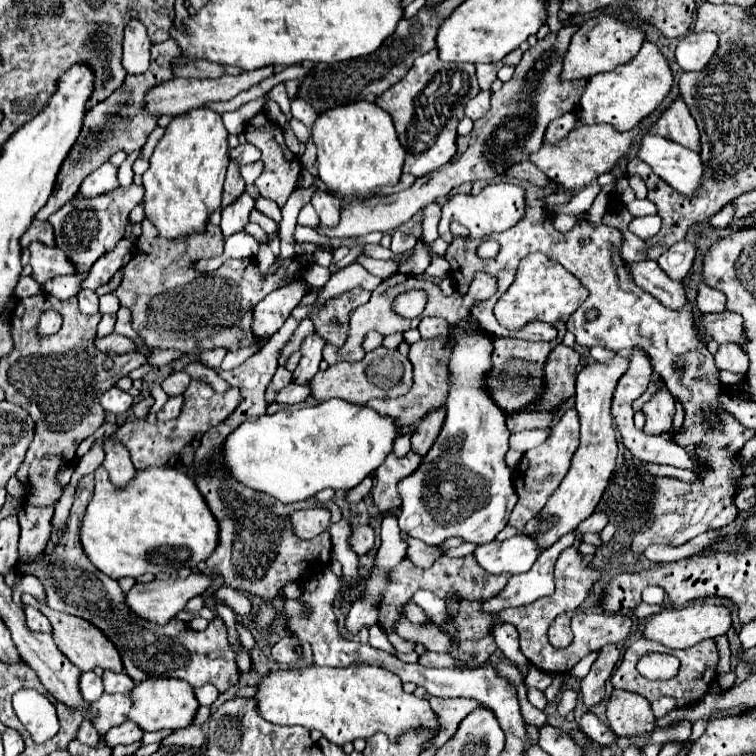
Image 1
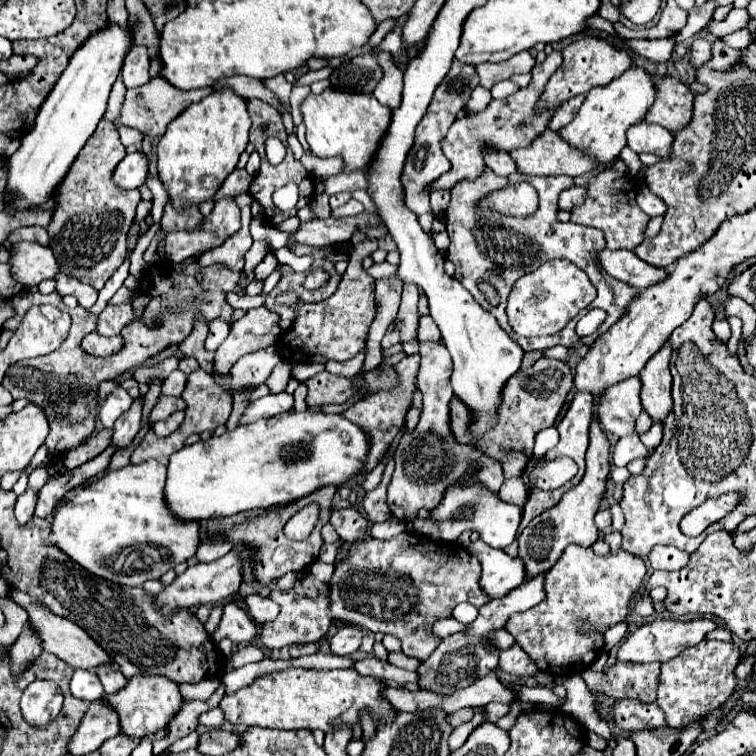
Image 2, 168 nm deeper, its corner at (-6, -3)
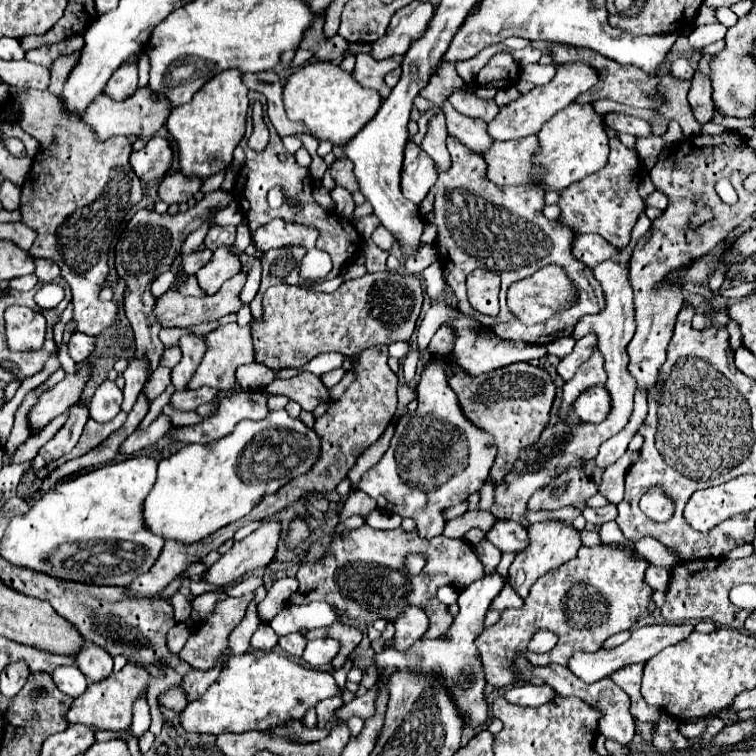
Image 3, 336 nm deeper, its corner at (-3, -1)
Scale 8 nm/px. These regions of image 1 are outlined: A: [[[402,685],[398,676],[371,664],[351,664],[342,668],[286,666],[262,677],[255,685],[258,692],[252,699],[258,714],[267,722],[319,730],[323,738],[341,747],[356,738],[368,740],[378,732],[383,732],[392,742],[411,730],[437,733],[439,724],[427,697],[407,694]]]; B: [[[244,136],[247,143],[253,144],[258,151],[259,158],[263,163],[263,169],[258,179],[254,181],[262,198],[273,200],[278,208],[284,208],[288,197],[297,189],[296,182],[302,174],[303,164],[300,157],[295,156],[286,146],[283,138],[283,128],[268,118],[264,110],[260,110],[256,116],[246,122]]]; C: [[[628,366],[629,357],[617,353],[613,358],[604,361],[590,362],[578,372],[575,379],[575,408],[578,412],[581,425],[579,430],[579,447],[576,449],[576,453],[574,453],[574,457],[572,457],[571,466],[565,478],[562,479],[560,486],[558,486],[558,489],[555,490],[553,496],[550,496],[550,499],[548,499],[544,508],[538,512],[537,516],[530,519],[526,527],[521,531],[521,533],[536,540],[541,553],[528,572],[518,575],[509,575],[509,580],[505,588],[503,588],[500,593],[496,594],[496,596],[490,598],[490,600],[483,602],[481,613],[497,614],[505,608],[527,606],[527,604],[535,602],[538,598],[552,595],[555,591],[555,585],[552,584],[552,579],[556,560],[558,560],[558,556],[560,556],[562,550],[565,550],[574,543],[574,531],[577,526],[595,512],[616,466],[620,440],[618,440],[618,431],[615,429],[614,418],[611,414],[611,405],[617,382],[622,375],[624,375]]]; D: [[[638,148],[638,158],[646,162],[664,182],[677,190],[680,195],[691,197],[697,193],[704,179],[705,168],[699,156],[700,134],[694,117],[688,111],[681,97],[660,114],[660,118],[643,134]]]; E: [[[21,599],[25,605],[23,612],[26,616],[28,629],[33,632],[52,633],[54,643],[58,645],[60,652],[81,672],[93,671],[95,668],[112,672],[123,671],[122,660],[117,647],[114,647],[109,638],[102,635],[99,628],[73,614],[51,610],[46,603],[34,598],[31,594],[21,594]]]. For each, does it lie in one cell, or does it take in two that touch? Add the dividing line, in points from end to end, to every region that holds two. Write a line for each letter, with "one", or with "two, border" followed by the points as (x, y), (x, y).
A: one
B: one
C: two, border (573, 533), (565, 533), (541, 551)
D: two, border (648, 133), (657, 133), (698, 152)
E: two, border (25, 605), (28, 604), (36, 608), (49, 622), (52, 632)

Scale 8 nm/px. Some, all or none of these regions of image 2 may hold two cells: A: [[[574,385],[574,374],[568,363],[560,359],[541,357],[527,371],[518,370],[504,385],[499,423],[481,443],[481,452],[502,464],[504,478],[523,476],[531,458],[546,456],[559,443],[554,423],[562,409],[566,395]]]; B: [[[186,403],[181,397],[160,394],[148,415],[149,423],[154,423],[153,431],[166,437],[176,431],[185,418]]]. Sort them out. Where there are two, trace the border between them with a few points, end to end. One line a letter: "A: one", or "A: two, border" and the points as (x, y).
A: two, border (553, 425), (545, 426), (534, 436), (531, 448), (533, 457)
B: two, border (184, 409), (178, 408), (154, 424)

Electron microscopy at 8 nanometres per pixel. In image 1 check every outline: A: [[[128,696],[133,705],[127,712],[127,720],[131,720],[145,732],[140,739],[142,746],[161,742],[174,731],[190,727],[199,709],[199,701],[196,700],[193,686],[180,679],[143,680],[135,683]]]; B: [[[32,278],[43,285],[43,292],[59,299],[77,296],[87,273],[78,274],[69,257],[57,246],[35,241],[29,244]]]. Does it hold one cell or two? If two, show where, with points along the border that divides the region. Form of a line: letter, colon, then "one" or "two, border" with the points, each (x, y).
A: two, border (173, 731), (169, 727), (163, 727), (145, 732)
B: two, border (76, 273), (57, 275), (42, 284)

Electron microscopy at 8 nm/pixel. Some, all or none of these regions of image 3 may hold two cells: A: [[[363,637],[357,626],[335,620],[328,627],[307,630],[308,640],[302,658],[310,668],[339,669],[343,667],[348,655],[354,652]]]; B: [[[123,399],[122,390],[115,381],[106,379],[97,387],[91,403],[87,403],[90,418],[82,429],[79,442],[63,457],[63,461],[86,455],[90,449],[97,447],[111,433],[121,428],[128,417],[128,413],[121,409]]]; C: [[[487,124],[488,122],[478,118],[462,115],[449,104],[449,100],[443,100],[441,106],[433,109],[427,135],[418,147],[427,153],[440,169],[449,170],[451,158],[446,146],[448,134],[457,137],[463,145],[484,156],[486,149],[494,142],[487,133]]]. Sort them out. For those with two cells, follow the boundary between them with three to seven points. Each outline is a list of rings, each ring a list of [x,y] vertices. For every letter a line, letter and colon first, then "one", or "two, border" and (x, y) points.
A: two, border (308, 641), (318, 637), (332, 637), (338, 642), (339, 648), (330, 660), (330, 666)
B: two, border (121, 409), (114, 417), (104, 422), (89, 418)
C: two, border (436, 107), (444, 115), (448, 133)

